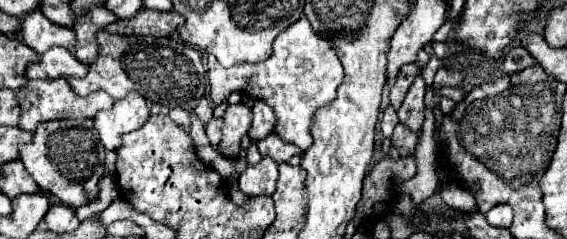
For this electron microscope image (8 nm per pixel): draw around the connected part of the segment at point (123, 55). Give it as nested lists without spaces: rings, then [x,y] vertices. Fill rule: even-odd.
[[[108,31],[98,33],[100,57],[90,65],[84,79],[68,79],[70,87],[78,95],[88,95],[92,91],[106,91],[114,99],[122,99],[128,91],[138,91],[152,103],[160,103],[168,109],[182,107],[192,111],[198,107],[200,99],[206,95],[206,69],[200,51],[186,45],[178,37],[120,37]]]

